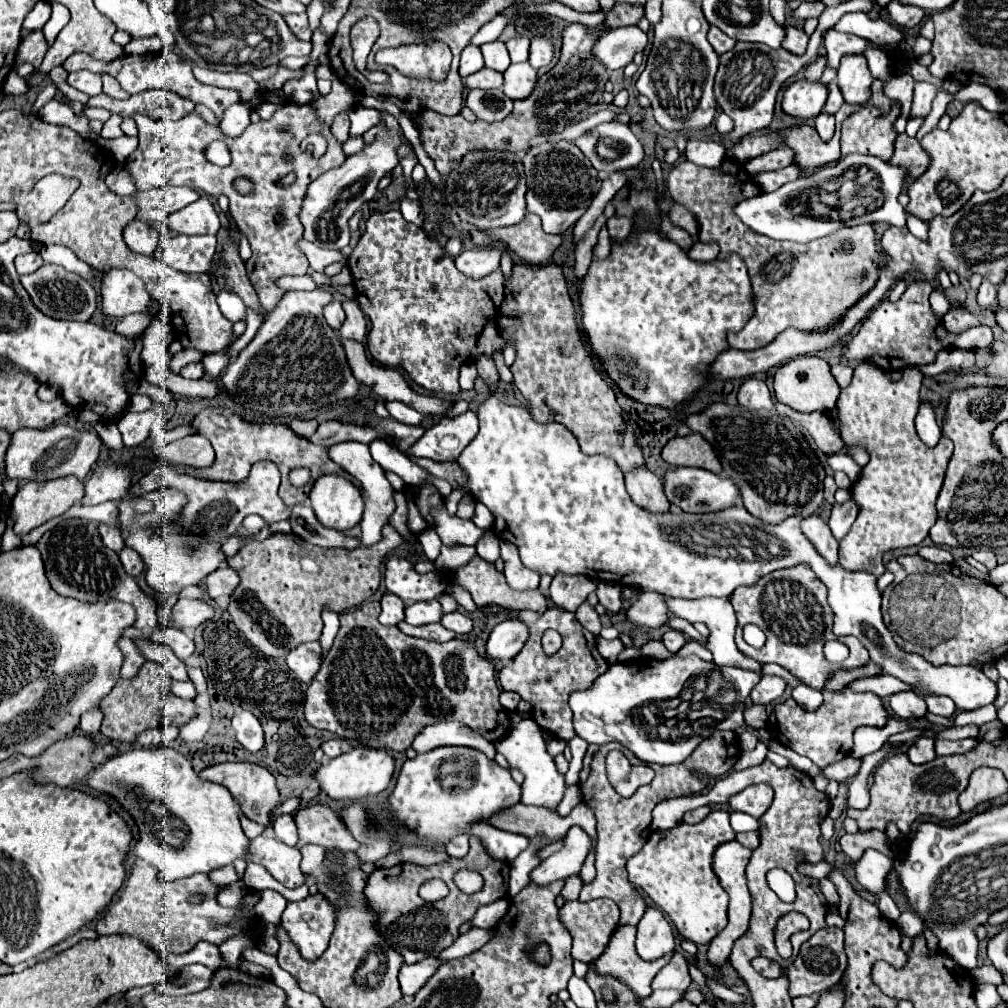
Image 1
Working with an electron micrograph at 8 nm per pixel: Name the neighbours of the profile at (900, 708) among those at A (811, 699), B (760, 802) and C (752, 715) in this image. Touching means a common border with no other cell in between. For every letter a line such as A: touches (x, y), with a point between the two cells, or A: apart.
A: apart
B: apart
C: apart

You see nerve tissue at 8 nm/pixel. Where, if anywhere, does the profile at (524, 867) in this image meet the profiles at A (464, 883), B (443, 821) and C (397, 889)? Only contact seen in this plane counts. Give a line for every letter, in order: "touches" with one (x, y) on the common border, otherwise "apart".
A: apart
B: touches (522, 852)
C: touches (508, 880)

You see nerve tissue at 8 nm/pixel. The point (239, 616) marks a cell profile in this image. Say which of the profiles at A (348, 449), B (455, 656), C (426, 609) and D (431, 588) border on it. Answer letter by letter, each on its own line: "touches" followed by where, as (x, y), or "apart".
A: touches (378, 540)
B: touches (354, 608)
C: apart
D: touches (384, 567)

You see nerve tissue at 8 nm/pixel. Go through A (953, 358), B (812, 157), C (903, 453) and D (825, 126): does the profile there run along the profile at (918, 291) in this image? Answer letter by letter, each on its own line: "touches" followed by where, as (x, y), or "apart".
A: touches (942, 350)
B: apart
C: touches (876, 365)
D: apart

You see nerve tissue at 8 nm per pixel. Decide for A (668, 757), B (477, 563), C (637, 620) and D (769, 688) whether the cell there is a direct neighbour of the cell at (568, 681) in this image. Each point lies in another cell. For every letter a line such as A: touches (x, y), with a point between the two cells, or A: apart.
A: touches (581, 690)
B: touches (515, 609)
C: apart
D: apart

